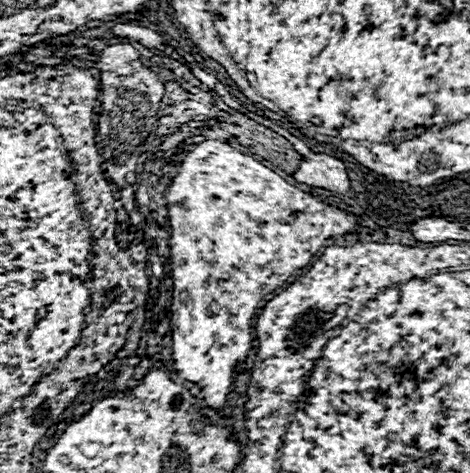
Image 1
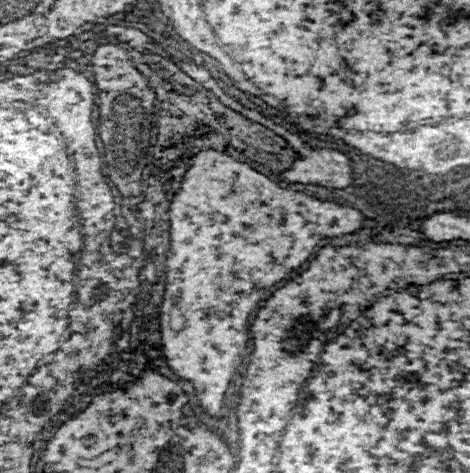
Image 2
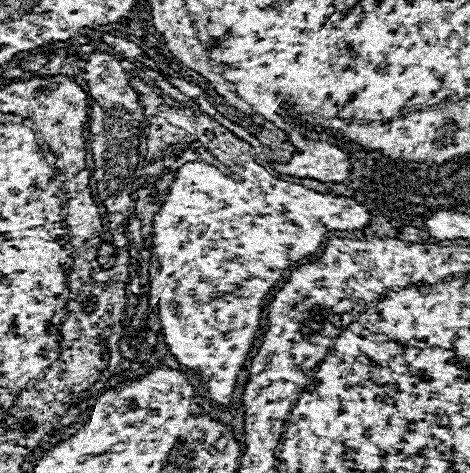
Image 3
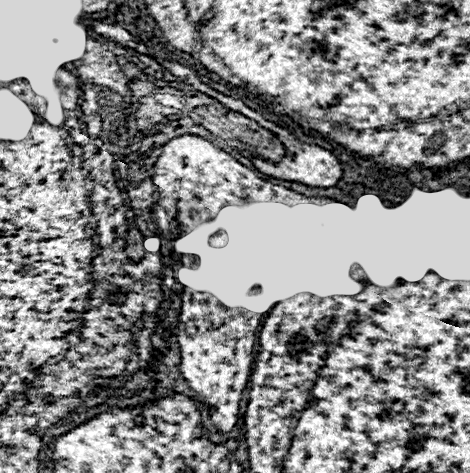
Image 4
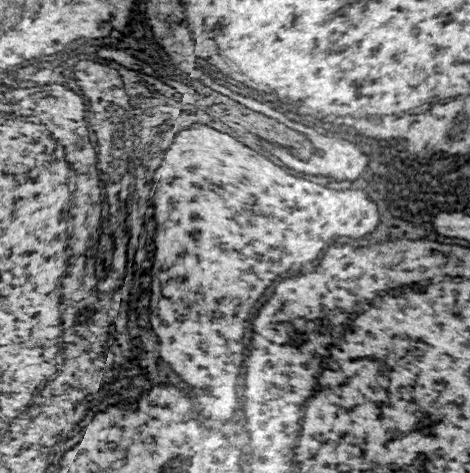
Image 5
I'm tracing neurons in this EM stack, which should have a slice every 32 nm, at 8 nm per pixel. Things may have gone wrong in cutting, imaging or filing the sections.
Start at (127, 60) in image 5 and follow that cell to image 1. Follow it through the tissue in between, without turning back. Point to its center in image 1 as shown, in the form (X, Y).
(142, 34)

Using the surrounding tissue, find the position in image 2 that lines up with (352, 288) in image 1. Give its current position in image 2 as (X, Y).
(348, 292)

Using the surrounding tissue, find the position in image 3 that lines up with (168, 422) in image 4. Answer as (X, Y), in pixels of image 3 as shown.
(161, 402)

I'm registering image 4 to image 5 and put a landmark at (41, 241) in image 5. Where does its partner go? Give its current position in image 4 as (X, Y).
(64, 230)

